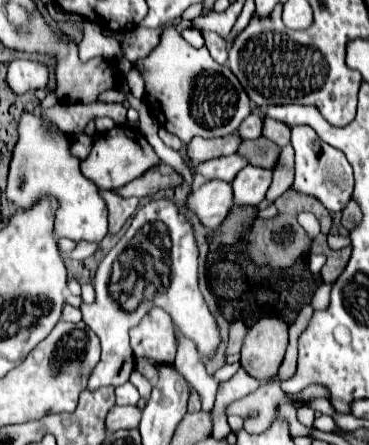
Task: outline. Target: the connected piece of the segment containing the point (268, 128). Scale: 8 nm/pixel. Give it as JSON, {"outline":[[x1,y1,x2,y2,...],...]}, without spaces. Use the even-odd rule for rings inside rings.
{"outline":[[268,117,264,119,263,135,268,139,271,139,275,144,279,145,280,148,290,143,291,129,281,122,276,123,270,121]]}

